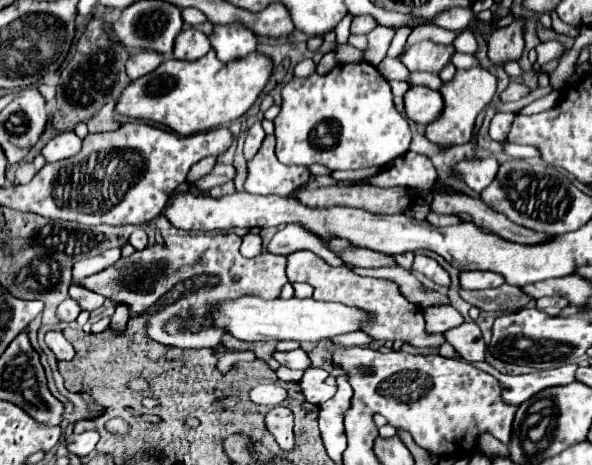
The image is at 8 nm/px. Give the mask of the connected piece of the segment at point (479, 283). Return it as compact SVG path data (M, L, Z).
M460 272L460 286L468 290L484 290L484 288L496 288L504 284L504 278L500 274L492 272Z

